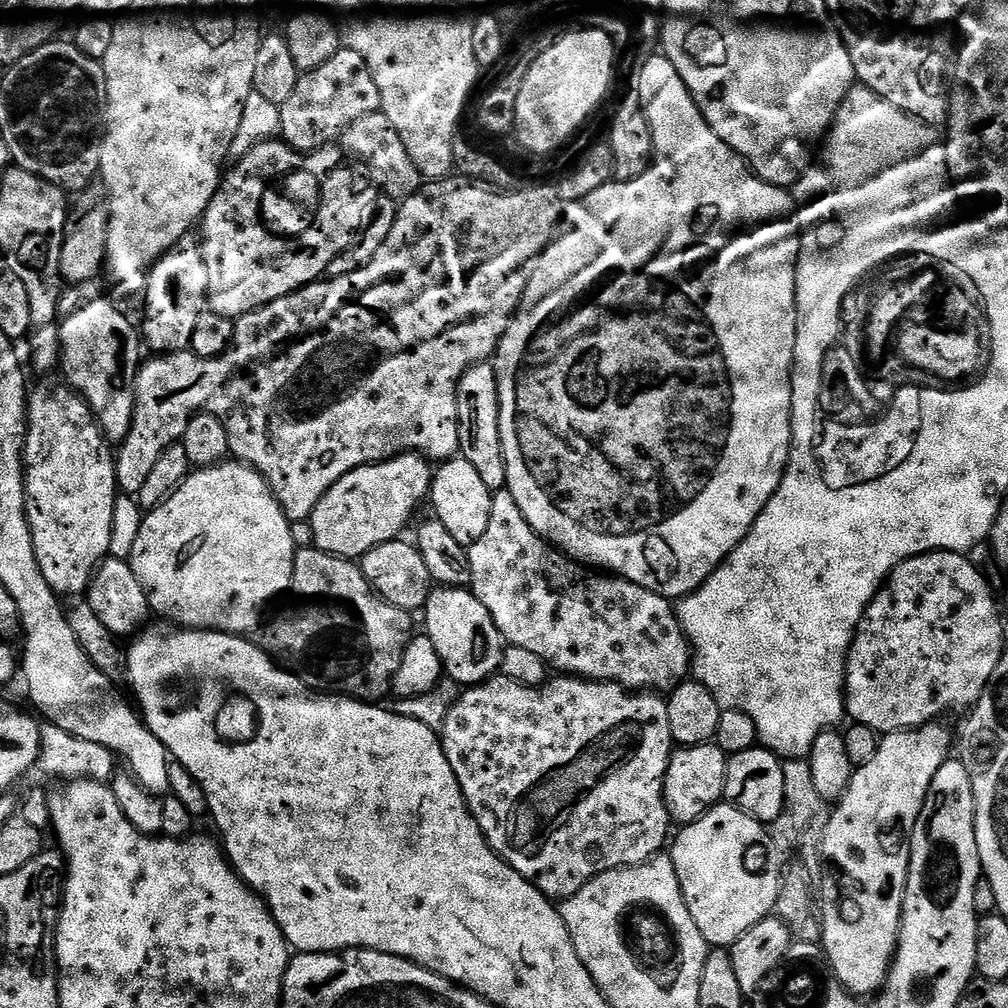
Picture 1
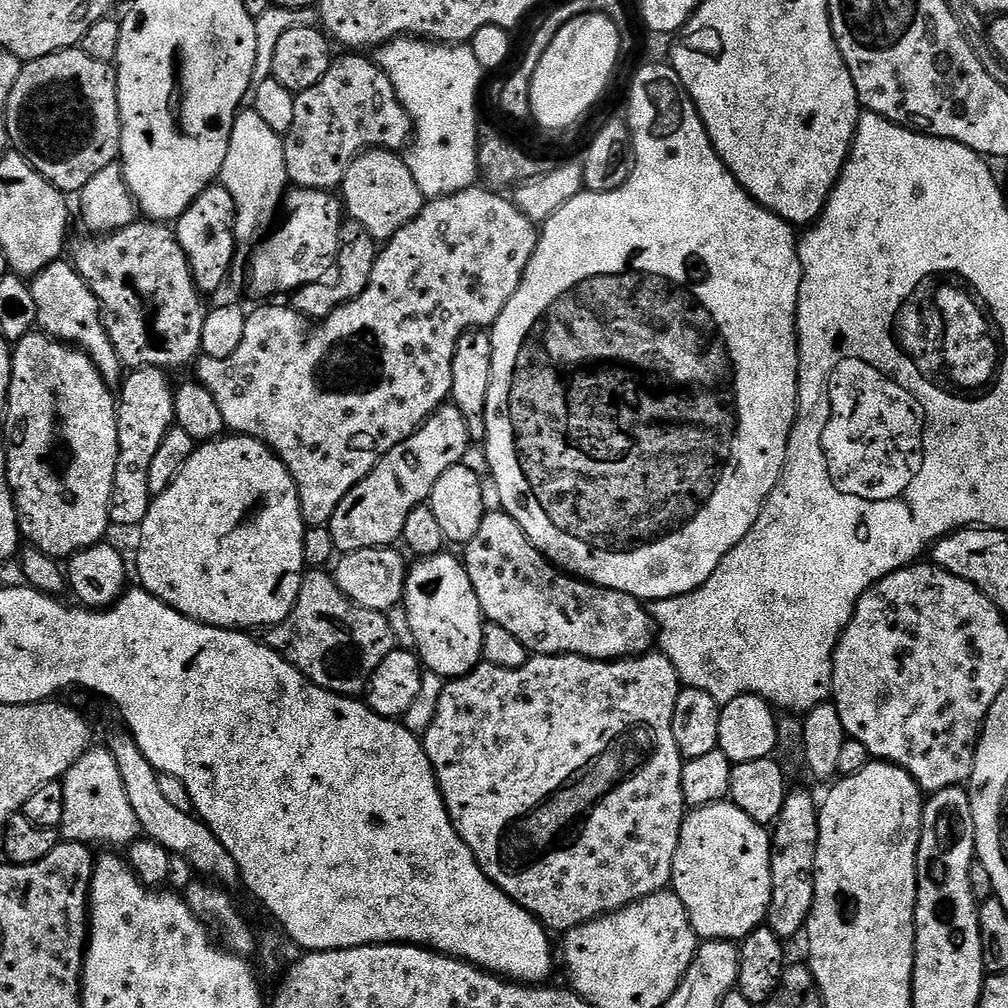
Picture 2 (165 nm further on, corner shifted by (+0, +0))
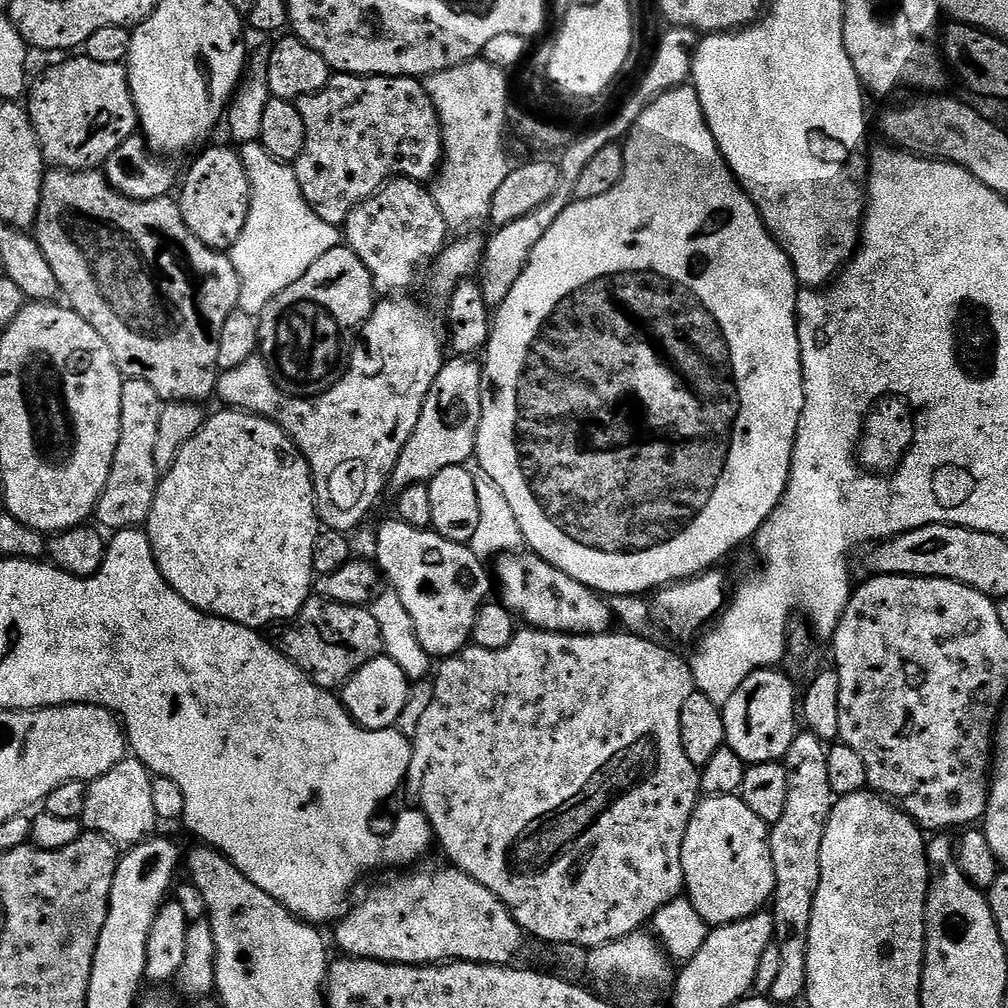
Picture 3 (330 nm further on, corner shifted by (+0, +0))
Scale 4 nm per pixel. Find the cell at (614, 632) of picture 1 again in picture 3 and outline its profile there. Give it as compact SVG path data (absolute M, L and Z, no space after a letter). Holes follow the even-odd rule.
M517 550L495 557L495 564L494 580L500 583L499 603L517 621L525 620L527 627L539 628L542 632L562 632L565 636L601 636L613 627L614 613L597 593L562 574L541 556Z

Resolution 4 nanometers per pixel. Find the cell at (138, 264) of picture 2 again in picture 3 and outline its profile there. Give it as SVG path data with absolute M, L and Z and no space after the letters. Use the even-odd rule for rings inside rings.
M52 168L45 171L44 181L42 182L42 198L38 206L38 214L34 225L34 239L37 246L42 250L42 254L46 258L46 262L50 262L50 270L54 270L54 278L58 278L58 286L62 293L63 299L72 307L76 313L82 318L86 318L86 322L90 322L90 326L94 326L94 330L98 330L98 334L102 334L102 342L106 342L106 346L110 346L110 354L114 354L114 362L118 366L118 370L125 374L130 374L131 379L141 380L142 382L150 382L150 387L154 390L154 394L158 394L161 401L164 402L190 402L191 404L204 404L208 399L216 396L216 378L220 375L221 370L218 366L218 334L222 334L222 326L226 323L226 318L230 318L232 312L237 311L240 306L240 279L238 278L238 270L234 270L234 262L231 255L215 252L213 248L208 248L206 242L202 242L198 238L194 238L194 234L190 234L190 226L186 226L186 222L182 218L182 210L179 203L175 199L163 196L157 200L131 200L122 194L118 194L118 190L114 190L114 186L110 186L110 182L104 177L103 171L93 170L91 172L69 172L67 168Z

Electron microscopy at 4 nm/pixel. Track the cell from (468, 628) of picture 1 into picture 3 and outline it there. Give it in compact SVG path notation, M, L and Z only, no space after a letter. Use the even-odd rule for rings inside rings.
M391 518L376 532L376 556L375 563L378 565L379 571L382 573L383 579L390 583L391 591L396 593L396 597L402 602L402 606L406 614L410 616L410 622L416 631L418 642L422 646L422 650L426 650L428 655L433 658L443 658L446 656L455 656L457 652L463 650L464 647L472 639L472 627L476 621L478 610L489 599L488 596L488 580L490 584L490 574L484 570L486 568L485 561L477 559L468 544L459 544L458 542L450 542L446 538L442 538L438 533L427 528L415 528L406 522L402 522L399 518Z

